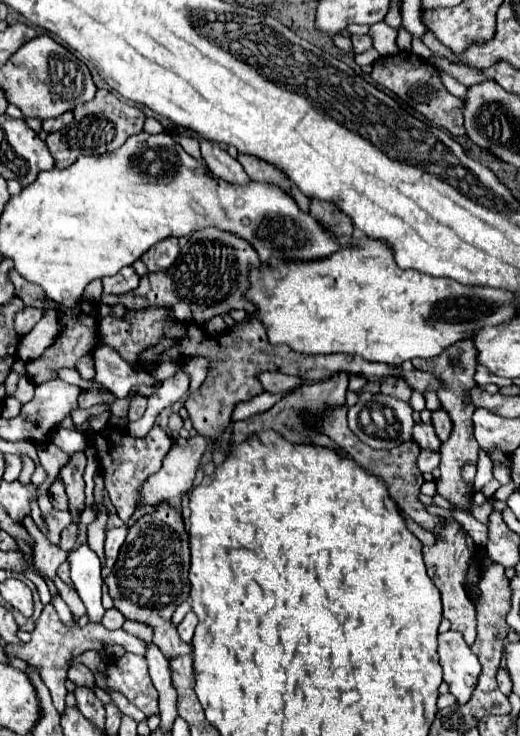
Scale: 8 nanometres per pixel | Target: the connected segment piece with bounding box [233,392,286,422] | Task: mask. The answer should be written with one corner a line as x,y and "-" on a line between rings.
263,392
263,394
259,394
259,396
255,396
255,398
247,400
247,402
241,402
233,412
233,422
245,420
249,416
255,416
255,414
261,414
261,412
269,410
275,402
279,402
285,395
285,393
271,394
271,392

